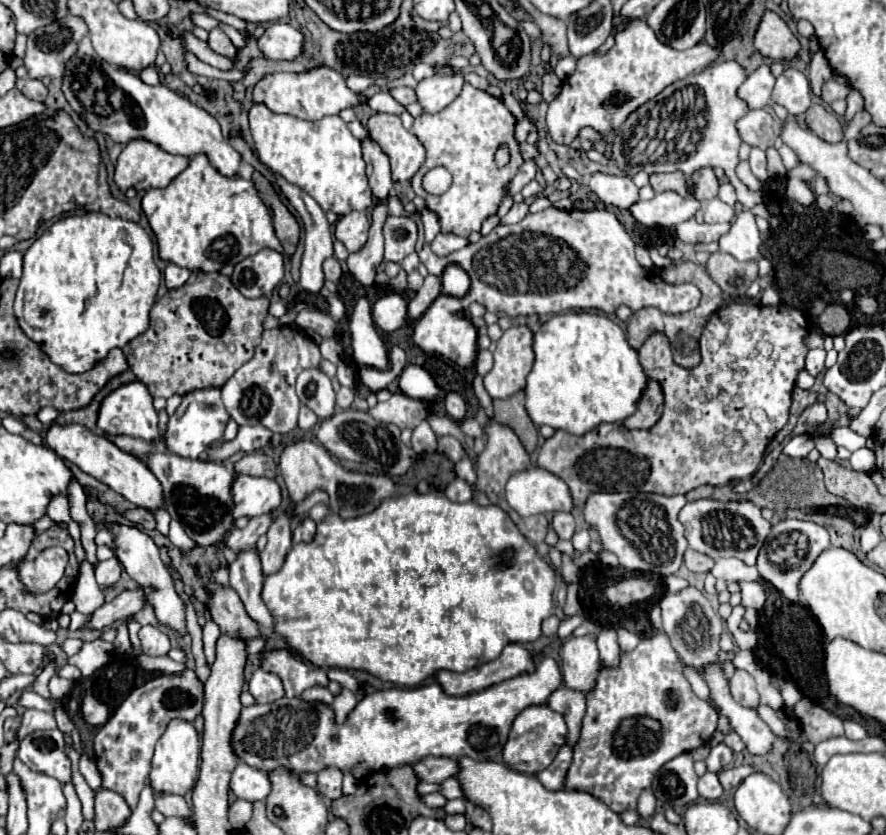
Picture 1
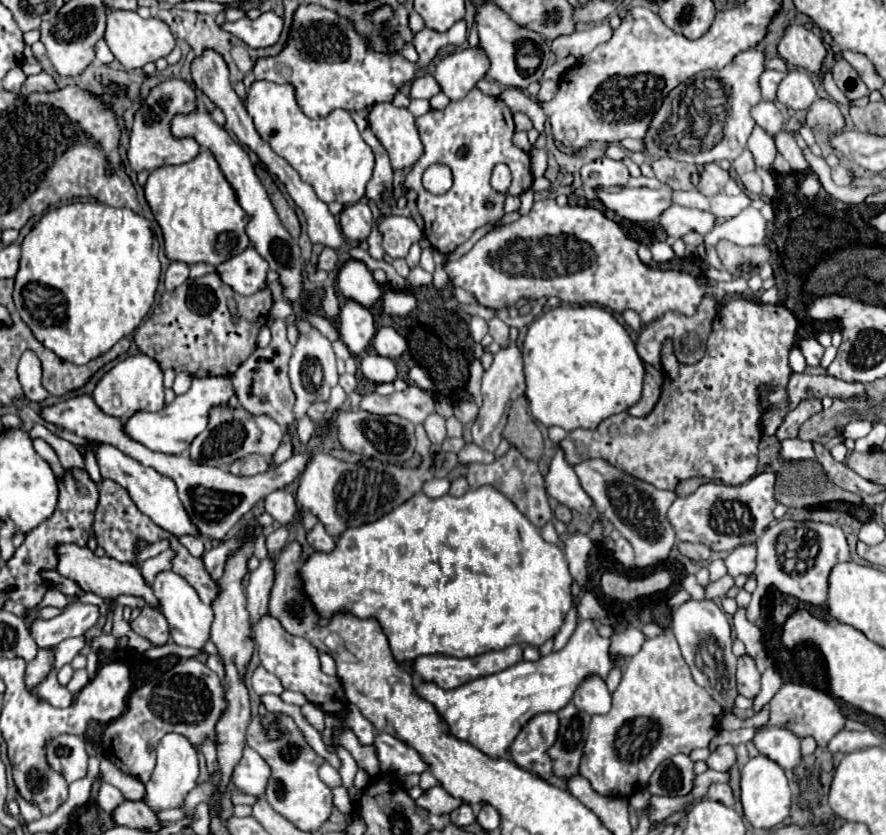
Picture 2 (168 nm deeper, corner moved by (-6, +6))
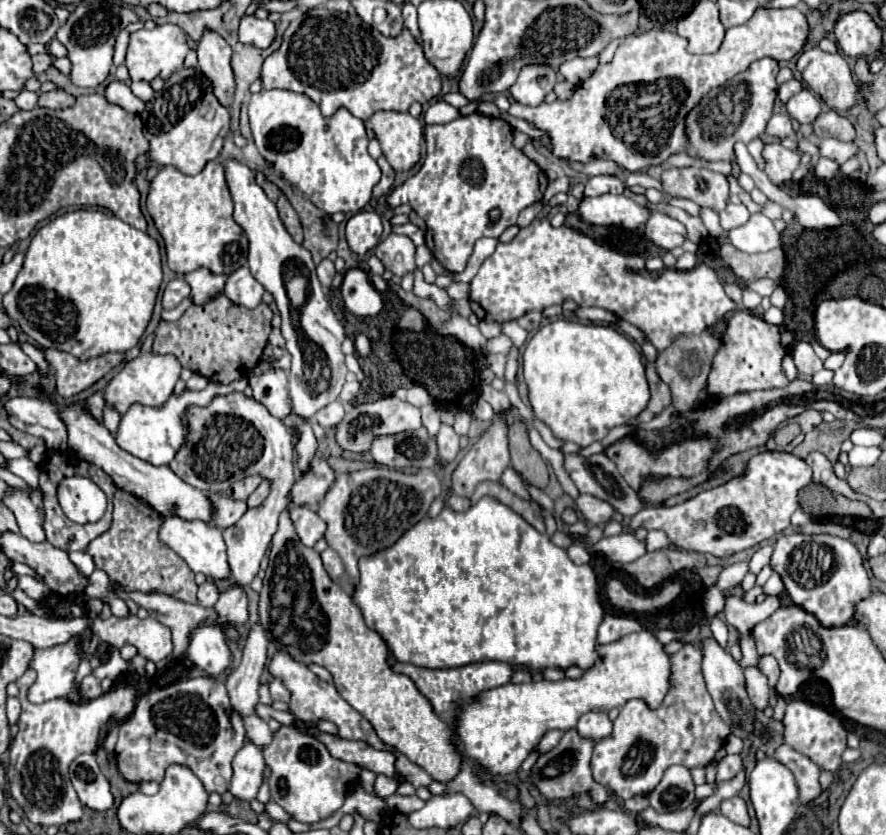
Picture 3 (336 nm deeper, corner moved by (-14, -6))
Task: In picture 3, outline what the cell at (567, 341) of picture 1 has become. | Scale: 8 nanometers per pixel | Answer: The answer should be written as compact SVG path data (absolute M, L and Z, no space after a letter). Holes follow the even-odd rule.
M565 318L551 320L535 332L531 342L527 342L523 352L523 376L537 420L545 422L555 438L575 442L577 446L601 442L611 428L637 418L649 402L649 384L641 354L635 344L613 326L581 324Z

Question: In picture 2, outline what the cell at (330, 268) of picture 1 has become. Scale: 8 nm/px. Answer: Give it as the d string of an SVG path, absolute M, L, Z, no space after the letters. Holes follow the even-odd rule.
M323 248L323 252L317 258L317 268L325 272L331 272L337 268L337 254L333 248Z

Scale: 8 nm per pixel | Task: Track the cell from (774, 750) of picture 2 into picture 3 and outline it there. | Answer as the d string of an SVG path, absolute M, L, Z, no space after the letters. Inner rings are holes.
M781 744L775 754L775 760L779 760L783 766L787 766L795 780L797 780L797 788L799 788L799 798L801 802L811 802L821 794L821 786L819 786L819 766L809 760L807 756L803 756L801 752L793 750L787 744Z

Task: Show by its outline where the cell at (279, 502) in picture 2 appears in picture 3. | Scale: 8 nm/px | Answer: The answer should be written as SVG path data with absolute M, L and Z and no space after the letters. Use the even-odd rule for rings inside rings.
M293 506L289 510L289 516L295 524L297 536L305 546L313 546L325 532L327 524L317 516L317 512L313 512L307 506Z

